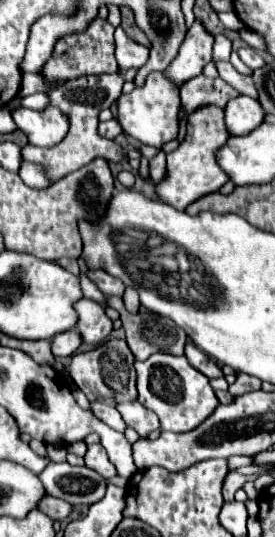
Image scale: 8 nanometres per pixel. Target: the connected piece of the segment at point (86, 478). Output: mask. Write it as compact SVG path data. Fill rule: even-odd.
M50 463L40 475L44 491L74 507L92 505L106 493L106 479L90 467L74 467L70 463Z

